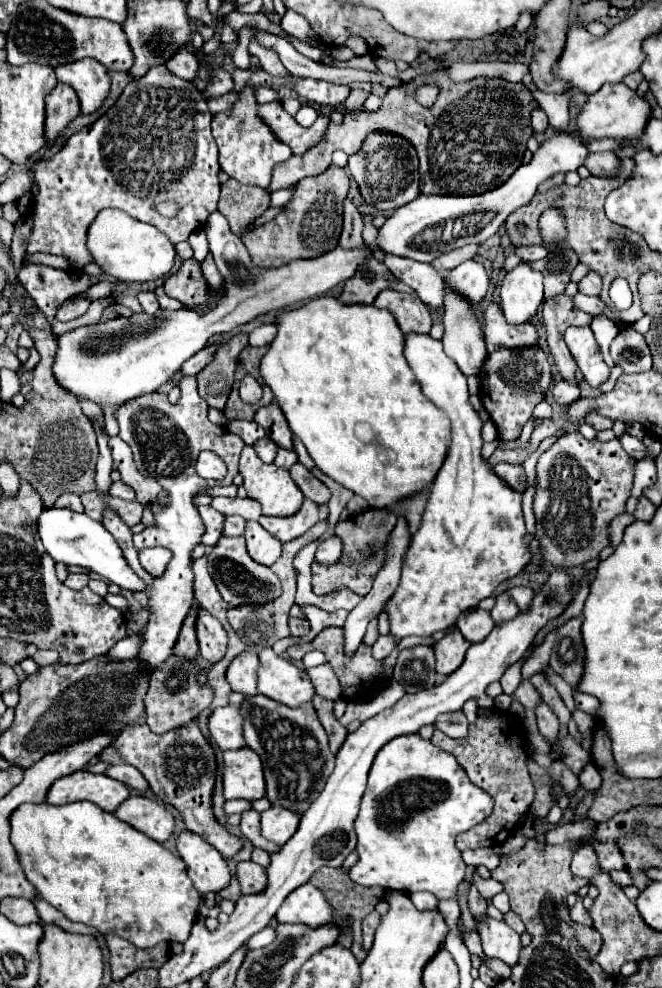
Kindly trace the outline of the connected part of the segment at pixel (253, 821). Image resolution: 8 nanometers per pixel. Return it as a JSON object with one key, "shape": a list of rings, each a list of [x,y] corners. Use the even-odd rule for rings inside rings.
{"shape":[[[256,810],[244,812],[244,814],[242,814],[240,830],[242,830],[242,834],[244,834],[248,840],[252,840],[252,844],[254,844],[256,848],[266,850],[268,854],[274,854],[274,852],[280,850],[278,844],[266,840],[266,838],[262,836],[262,832],[260,832],[260,812],[256,812]]]}

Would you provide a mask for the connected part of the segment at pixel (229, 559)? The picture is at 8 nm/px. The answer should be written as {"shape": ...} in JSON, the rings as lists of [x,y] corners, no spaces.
{"shape":[[[222,536],[218,540],[218,544],[212,548],[208,558],[210,558],[208,570],[212,572],[212,578],[216,580],[216,586],[218,586],[220,594],[222,594],[224,602],[228,602],[232,608],[246,606],[246,604],[250,604],[250,606],[266,606],[268,602],[274,602],[282,594],[278,576],[268,566],[256,564],[248,556],[242,536],[238,536],[238,538]]]}

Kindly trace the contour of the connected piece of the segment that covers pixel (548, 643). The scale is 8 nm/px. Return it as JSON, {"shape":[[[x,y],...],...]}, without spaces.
{"shape":[[[552,630],[546,636],[546,640],[542,642],[542,646],[538,646],[534,650],[534,654],[524,662],[524,666],[522,666],[522,678],[530,678],[532,674],[536,674],[536,672],[540,672],[540,670],[544,670],[548,666],[548,658],[550,658],[550,650],[552,650],[554,640],[556,640],[556,632]]]}

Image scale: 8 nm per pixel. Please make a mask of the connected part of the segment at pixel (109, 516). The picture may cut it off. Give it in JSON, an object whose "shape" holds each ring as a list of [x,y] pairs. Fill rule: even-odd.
{"shape":[[[104,508],[104,514],[102,514],[102,526],[116,538],[116,542],[120,544],[122,552],[124,552],[124,558],[128,560],[128,564],[132,564],[132,568],[136,568],[136,572],[140,572],[140,576],[144,576],[144,580],[148,580],[148,586],[152,586],[152,576],[148,576],[148,572],[142,572],[144,568],[140,568],[140,562],[138,562],[138,552],[132,544],[132,532],[130,528],[122,522],[122,518],[112,510],[112,508]]]}

